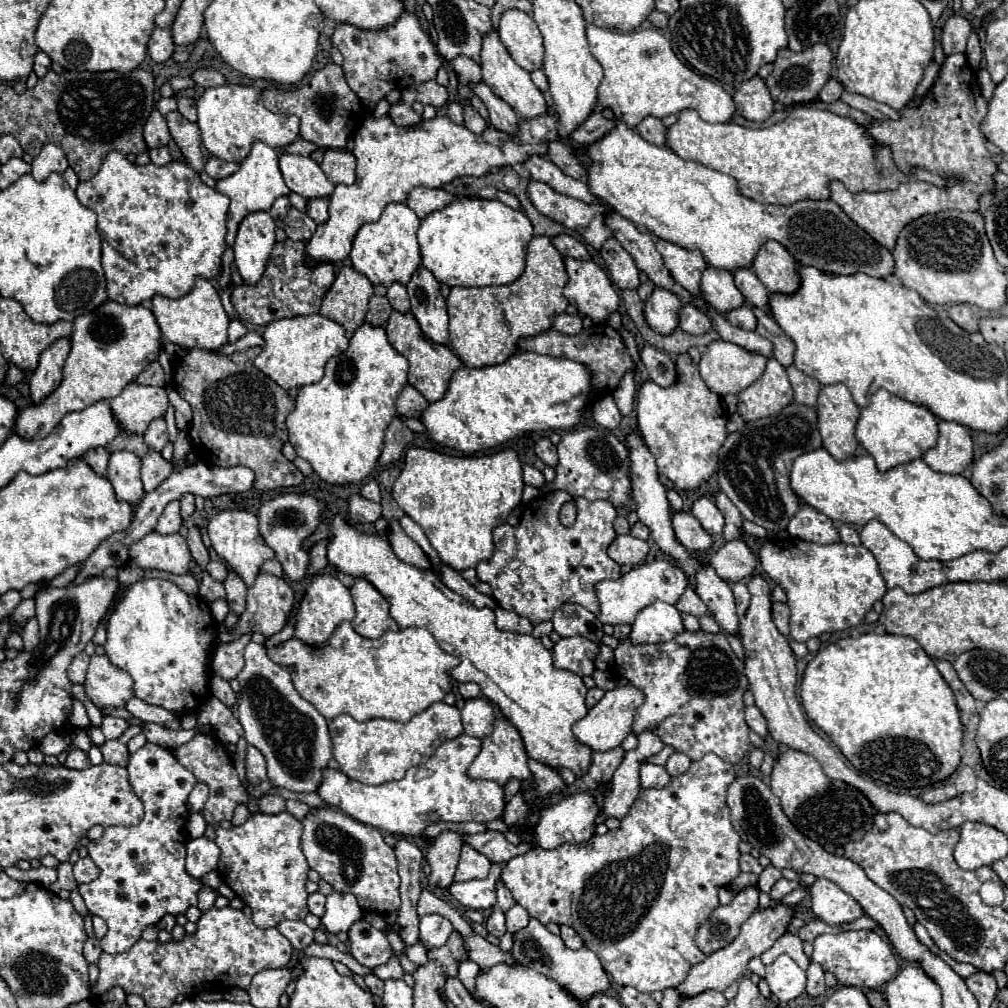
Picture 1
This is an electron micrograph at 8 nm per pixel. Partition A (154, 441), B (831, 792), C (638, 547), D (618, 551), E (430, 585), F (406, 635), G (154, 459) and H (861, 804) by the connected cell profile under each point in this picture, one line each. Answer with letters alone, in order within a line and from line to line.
A
B H
C D
E
F
G

